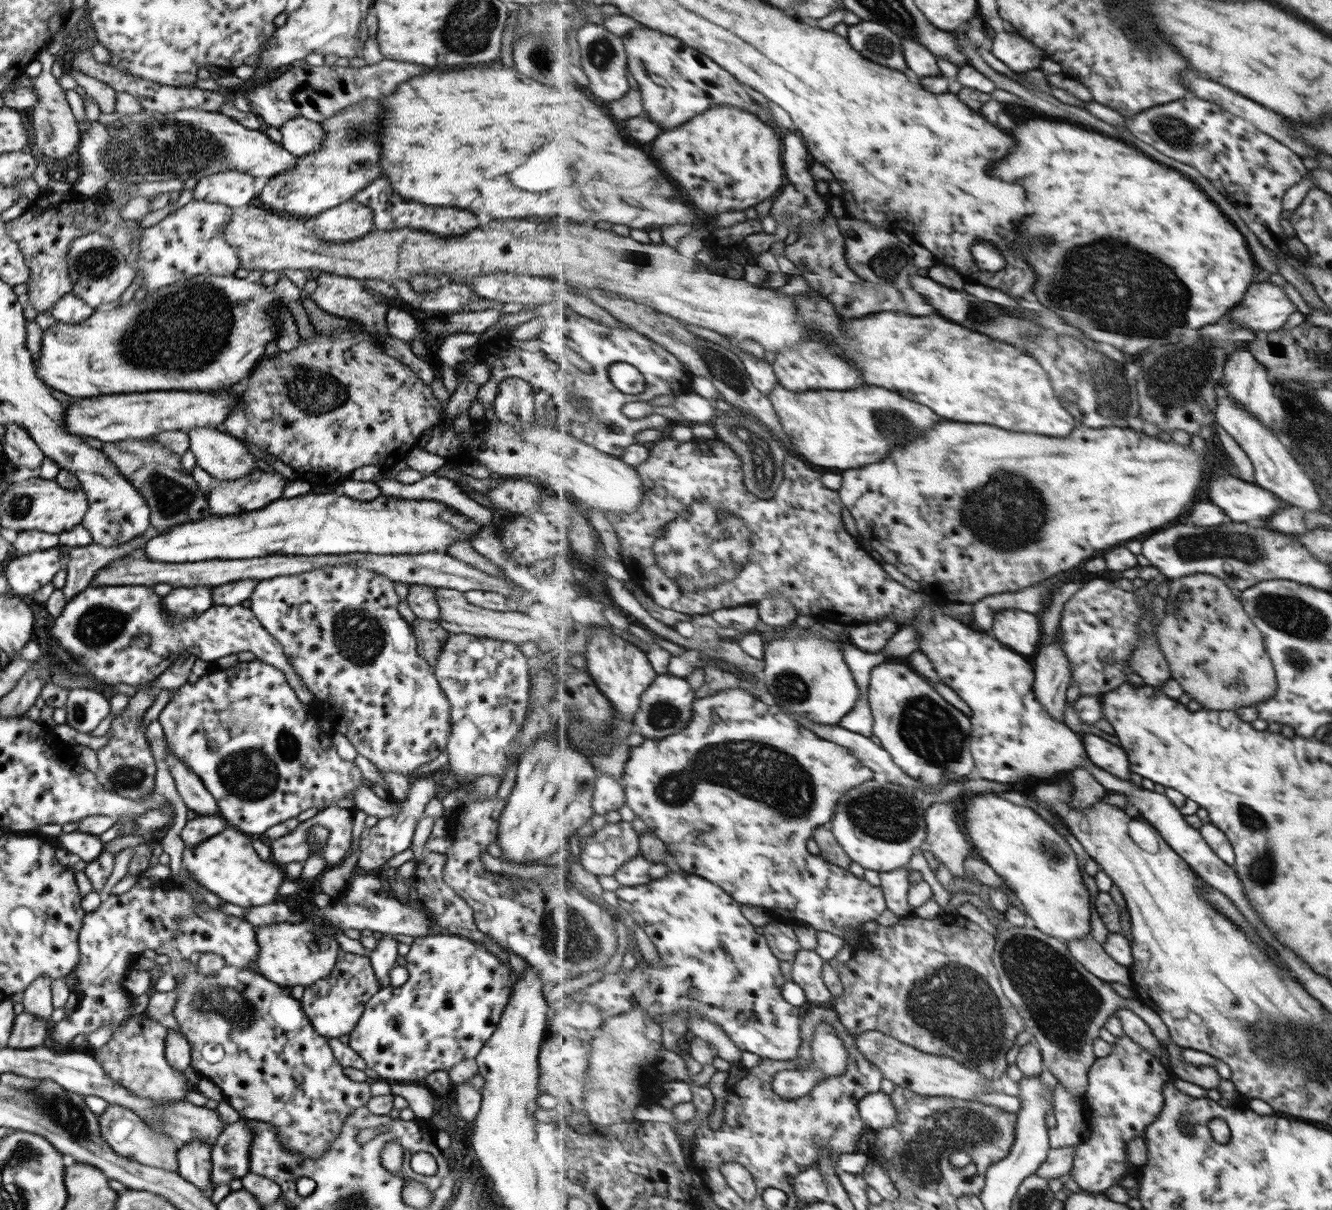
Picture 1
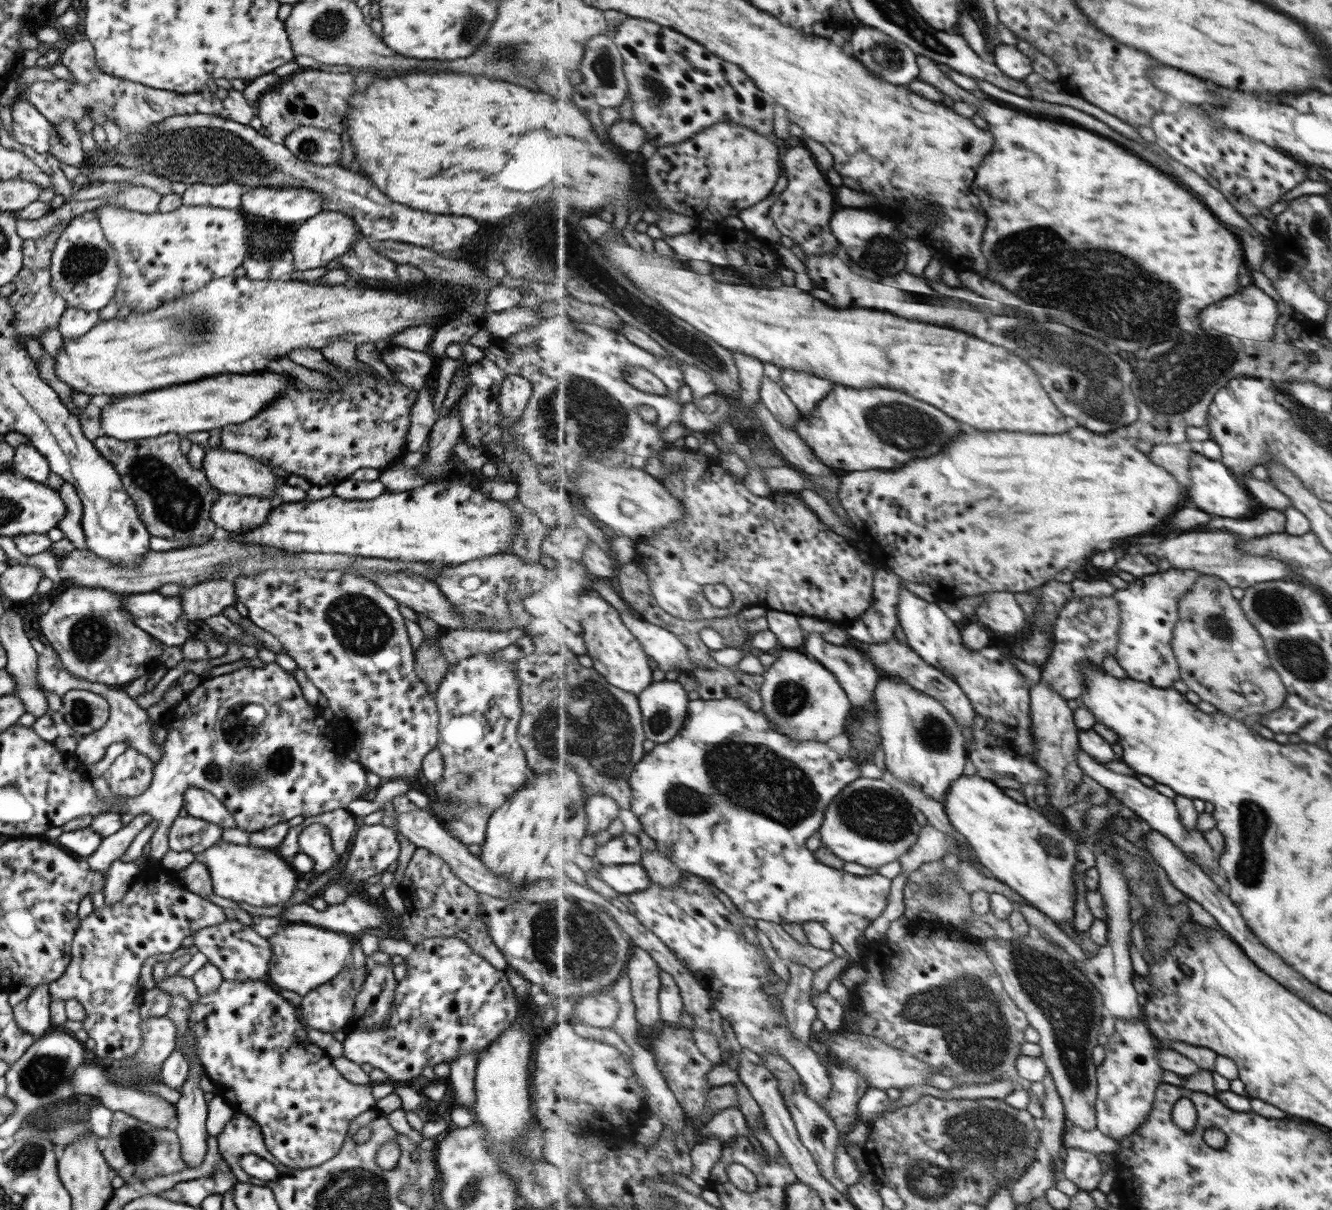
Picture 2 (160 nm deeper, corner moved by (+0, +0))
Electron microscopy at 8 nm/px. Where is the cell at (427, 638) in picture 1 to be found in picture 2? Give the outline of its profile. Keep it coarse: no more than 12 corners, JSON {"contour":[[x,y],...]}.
{"contour":[[423,638],[415,677],[433,694],[448,666],[439,642]]}

